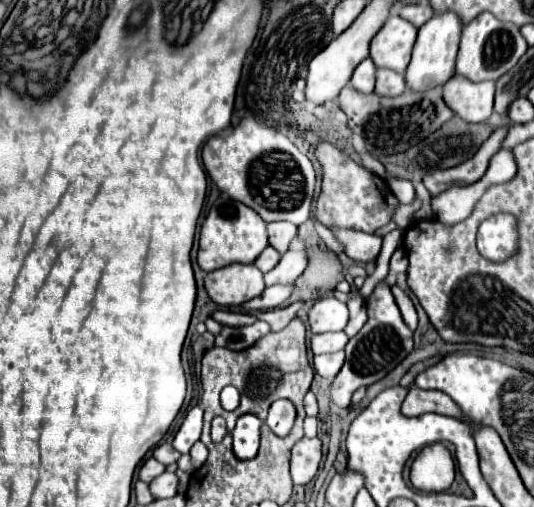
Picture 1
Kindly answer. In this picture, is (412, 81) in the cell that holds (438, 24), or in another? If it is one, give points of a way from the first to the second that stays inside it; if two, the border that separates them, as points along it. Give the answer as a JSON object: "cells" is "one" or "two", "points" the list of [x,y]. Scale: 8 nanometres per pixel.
{"cells":"one","points":[[434,51]]}

